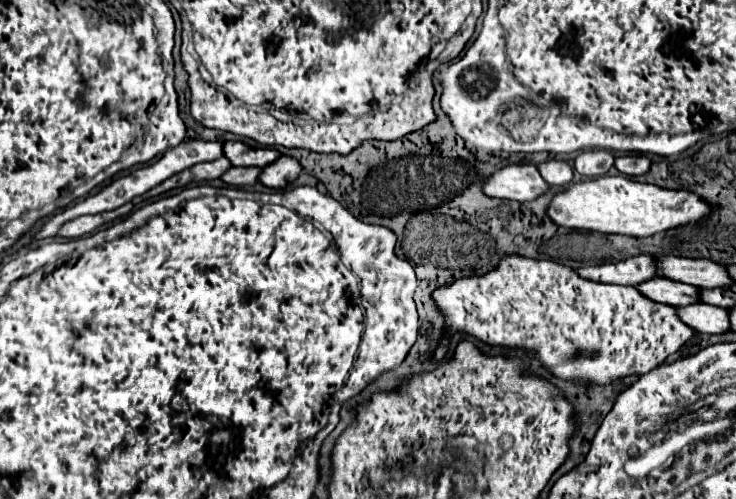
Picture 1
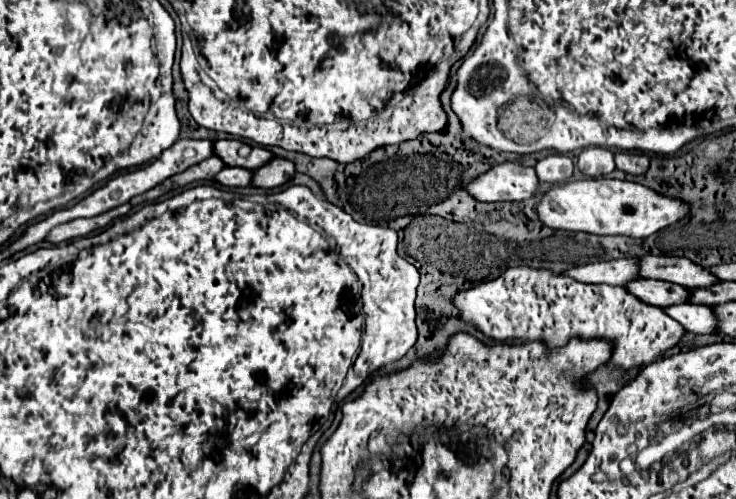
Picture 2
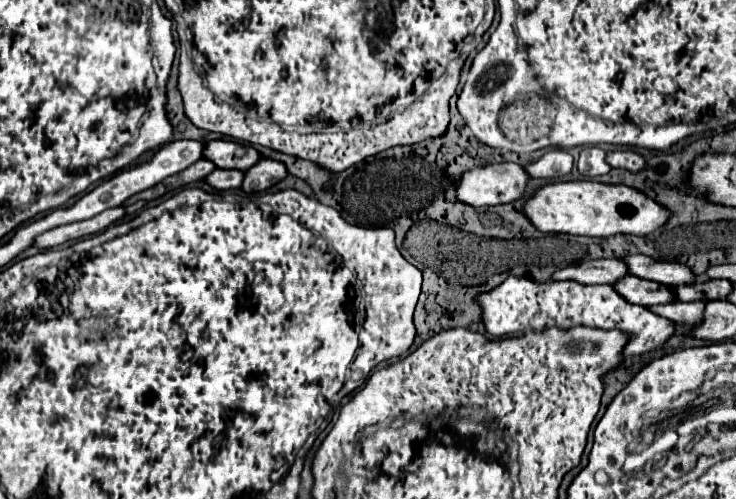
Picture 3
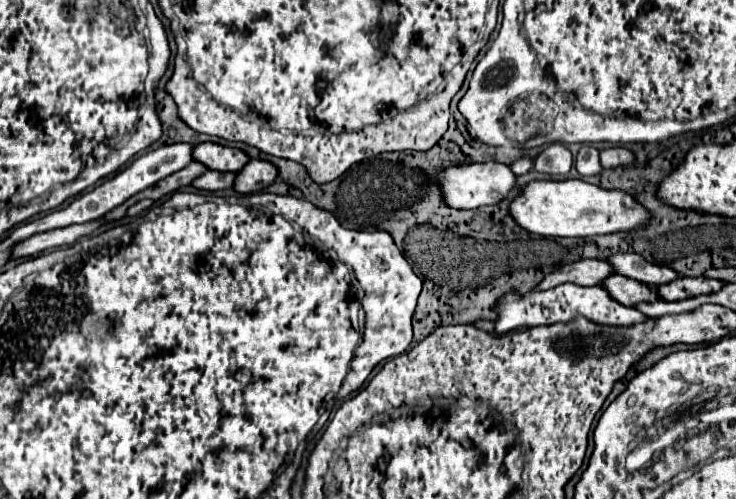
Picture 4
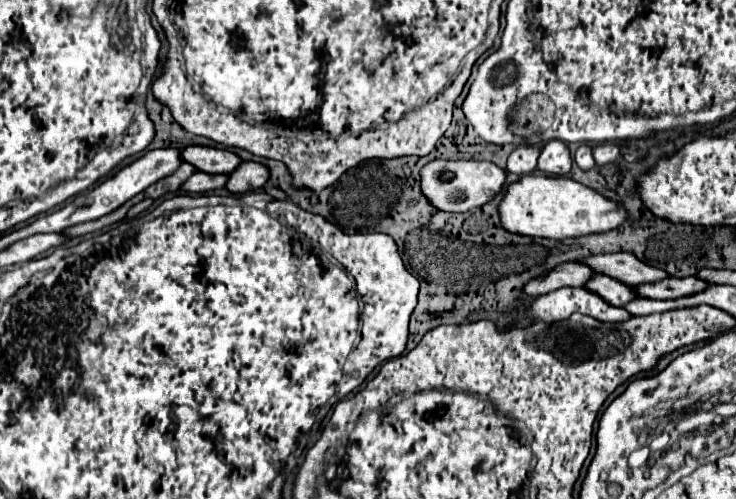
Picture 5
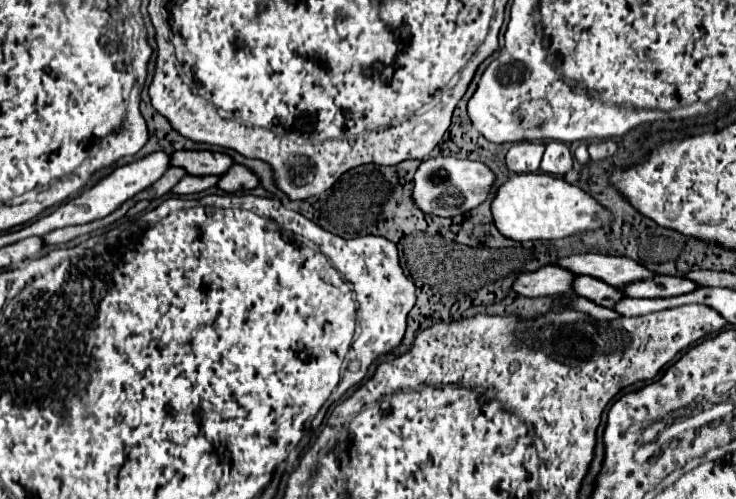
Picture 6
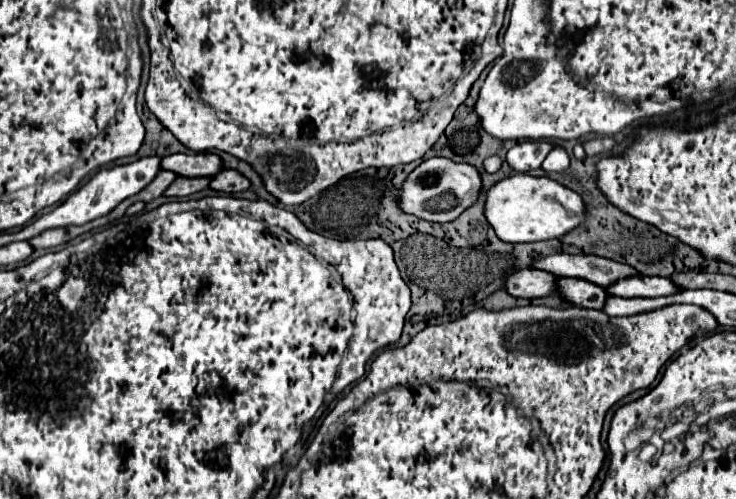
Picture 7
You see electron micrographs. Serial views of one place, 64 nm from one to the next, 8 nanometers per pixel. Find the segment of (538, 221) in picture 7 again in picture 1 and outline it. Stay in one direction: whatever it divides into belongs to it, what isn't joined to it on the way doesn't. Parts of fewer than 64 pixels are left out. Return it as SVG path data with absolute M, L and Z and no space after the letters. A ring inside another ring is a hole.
M600 176L584 182L570 184L566 190L554 194L552 202L546 208L550 220L564 228L574 230L590 230L602 234L626 234L634 238L652 236L656 232L664 232L676 226L684 226L688 222L700 220L708 216L714 208L706 204L692 192L682 190L666 190L654 184L632 182L624 176Z

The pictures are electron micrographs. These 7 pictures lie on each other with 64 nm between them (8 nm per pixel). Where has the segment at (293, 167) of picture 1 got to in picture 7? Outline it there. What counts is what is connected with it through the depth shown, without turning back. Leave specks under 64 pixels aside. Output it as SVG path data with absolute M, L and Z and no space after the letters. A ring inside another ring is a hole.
M220 170L216 176L212 176L210 180L210 188L216 192L242 192L250 186L250 182L236 170Z

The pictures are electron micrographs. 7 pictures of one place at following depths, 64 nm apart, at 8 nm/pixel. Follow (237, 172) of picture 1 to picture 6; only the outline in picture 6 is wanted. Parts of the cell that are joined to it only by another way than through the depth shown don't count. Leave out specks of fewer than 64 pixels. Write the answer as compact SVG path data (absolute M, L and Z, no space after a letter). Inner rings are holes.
M184 176L174 188L172 194L178 196L188 196L188 194L196 194L202 190L208 190L212 186L216 186L218 176Z

